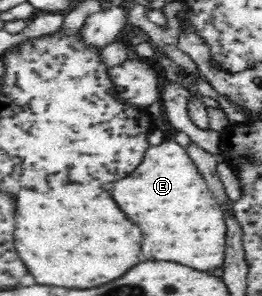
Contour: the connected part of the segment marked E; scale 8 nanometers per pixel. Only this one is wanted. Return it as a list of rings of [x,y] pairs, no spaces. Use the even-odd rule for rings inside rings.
[[[164,138],[158,146],[148,146],[143,160],[145,162],[133,172],[133,176],[129,176],[127,180],[119,180],[119,184],[113,184],[111,188],[111,198],[115,200],[115,204],[127,214],[131,222],[139,222],[145,234],[141,244],[143,254],[155,260],[187,264],[195,270],[211,270],[215,266],[221,268],[225,252],[224,214],[186,148],[172,138]]]

